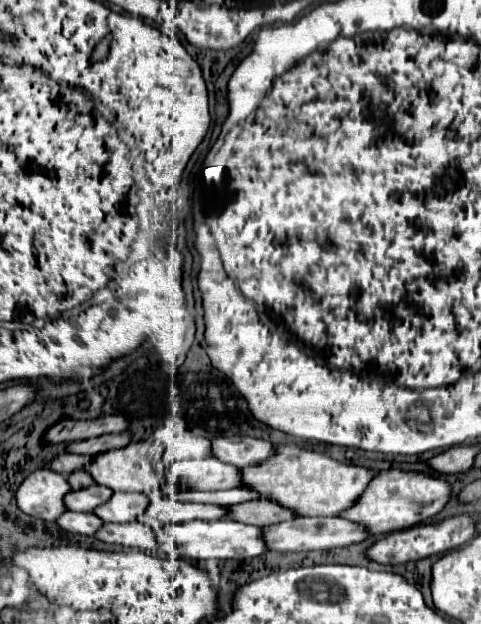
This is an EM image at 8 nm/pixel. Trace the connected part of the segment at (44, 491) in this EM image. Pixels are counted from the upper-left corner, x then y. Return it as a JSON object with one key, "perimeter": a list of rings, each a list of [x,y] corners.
{"perimeter":[[[35,470],[17,488],[17,508],[33,518],[55,522],[65,512],[63,496],[69,492],[67,478],[51,470]]]}

